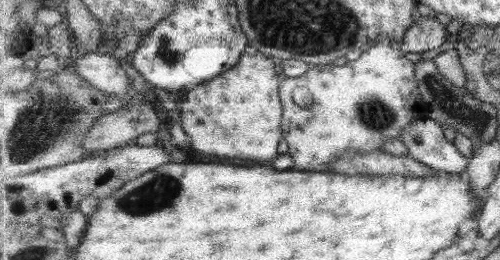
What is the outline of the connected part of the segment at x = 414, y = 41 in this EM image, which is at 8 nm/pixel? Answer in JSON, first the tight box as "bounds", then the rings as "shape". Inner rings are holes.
{"bounds":[401,16,447,54],"shape":[[[421,16],[415,24],[407,31],[401,50],[421,54],[433,48],[439,48],[447,42],[447,28],[435,18]]]}

